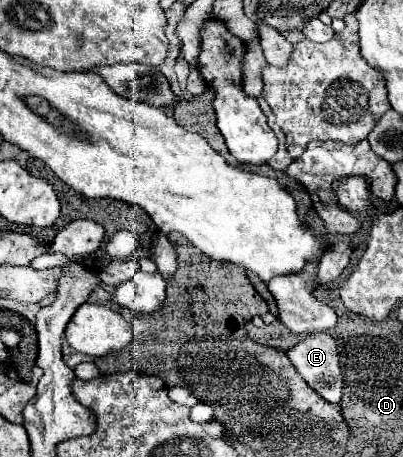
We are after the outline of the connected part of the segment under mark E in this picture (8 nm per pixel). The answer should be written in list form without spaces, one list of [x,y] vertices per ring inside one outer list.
[[[327,333],[307,335],[287,351],[299,375],[327,403],[339,403],[343,397],[343,377],[337,355],[337,341]]]

